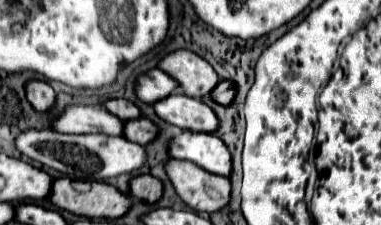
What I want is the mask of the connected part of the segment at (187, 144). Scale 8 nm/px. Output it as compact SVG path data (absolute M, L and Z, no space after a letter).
M183 131L171 141L169 149L173 159L187 159L215 175L231 175L231 153L227 145L213 133Z

